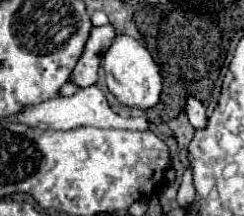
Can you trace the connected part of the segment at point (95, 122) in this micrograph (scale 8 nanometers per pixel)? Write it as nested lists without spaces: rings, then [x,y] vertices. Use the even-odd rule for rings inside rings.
[[[88,86],[78,90],[74,96],[58,96],[34,106],[24,106],[16,116],[20,124],[40,128],[40,130],[72,130],[78,126],[96,126],[96,128],[126,128],[126,130],[148,130],[150,122],[144,116],[138,118],[122,118],[110,110],[106,104],[106,96],[98,86]]]

